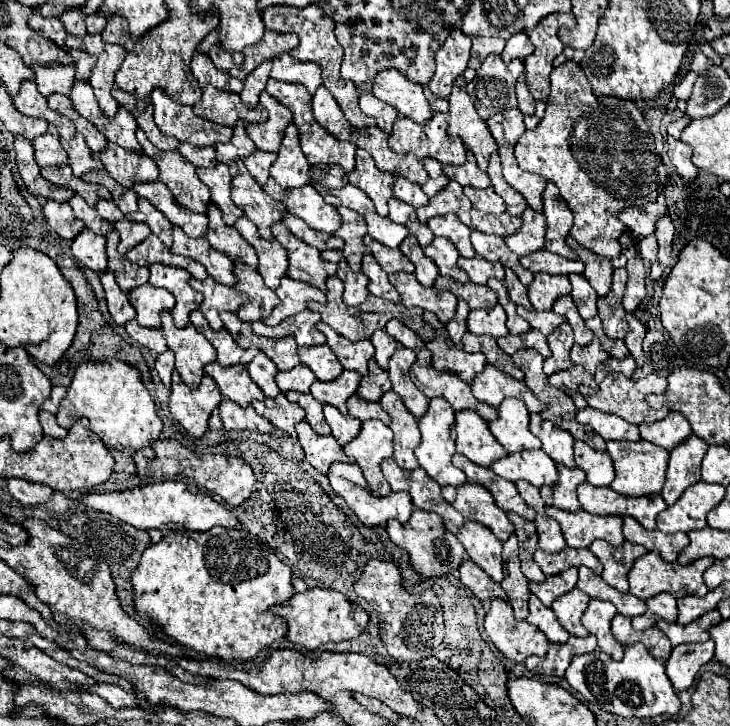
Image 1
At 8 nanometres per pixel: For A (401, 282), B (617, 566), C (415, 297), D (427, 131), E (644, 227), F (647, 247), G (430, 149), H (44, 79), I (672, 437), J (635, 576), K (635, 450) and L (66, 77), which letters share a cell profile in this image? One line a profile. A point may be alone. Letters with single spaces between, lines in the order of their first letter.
A C
B
D G
E
F
H L
I
J
K

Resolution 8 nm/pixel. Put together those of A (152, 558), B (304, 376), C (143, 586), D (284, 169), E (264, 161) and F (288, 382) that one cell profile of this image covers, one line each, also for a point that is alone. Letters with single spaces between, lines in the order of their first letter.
A C
B F
D
E

